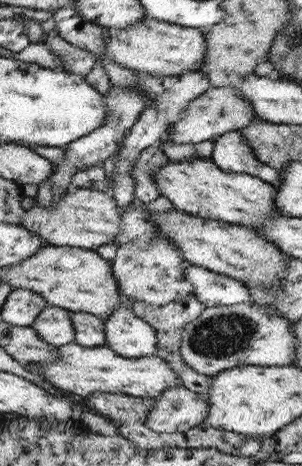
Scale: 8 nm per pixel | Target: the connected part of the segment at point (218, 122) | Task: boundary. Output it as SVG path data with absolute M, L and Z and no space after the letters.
M210 87L209 92L202 93L202 96L190 104L182 120L174 121L174 124L170 125L169 132L166 132L162 139L172 142L175 146L214 140L224 133L246 128L256 118L257 112L254 111L254 106L246 98L242 98L237 87Z

